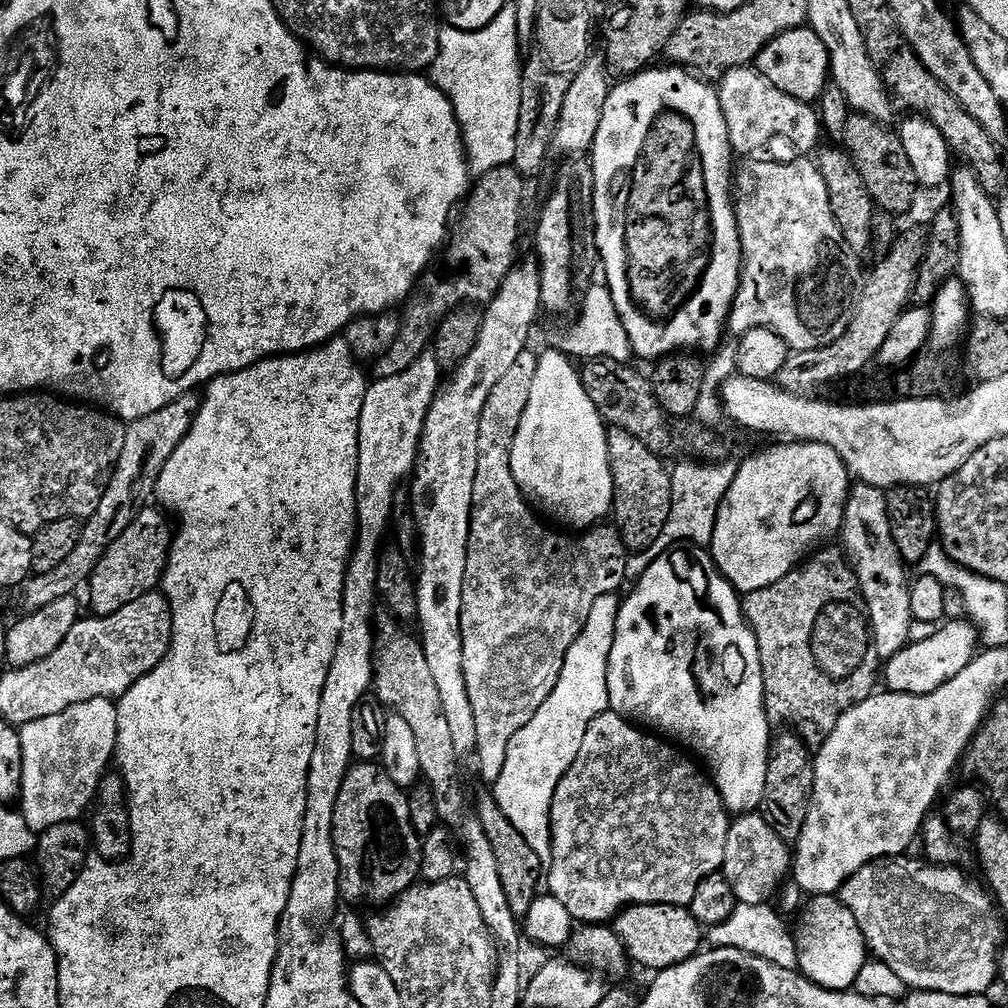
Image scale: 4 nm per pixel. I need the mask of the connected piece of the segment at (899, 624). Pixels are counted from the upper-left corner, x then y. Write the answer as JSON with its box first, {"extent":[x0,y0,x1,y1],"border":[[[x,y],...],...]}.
{"extent":[843,483,914,662],"border":[[[857,483],[849,491],[848,505],[844,511],[843,536],[843,551],[856,572],[861,594],[864,596],[867,619],[872,629],[872,643],[881,661],[887,662],[908,647],[913,639],[914,619],[911,612],[910,578],[908,580],[904,573],[906,565],[898,554],[898,546],[890,530],[885,489]]]}

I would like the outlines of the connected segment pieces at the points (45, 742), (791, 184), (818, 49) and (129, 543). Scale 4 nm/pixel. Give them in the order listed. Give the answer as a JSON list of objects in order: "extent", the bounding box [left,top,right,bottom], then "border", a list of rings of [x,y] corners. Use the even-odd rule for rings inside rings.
[{"extent":[18,698,118,834],"border":[[[94,698],[90,702],[70,706],[70,710],[62,710],[62,714],[50,714],[50,718],[39,718],[23,725],[19,733],[22,742],[22,790],[18,808],[29,827],[34,833],[39,834],[50,826],[80,820],[83,812],[85,811],[85,815],[93,807],[100,782],[109,771],[108,763],[113,763],[116,754],[118,738],[116,704],[112,700]]]},{"extent":[730,158,858,352],"border":[[[752,158],[747,162],[741,163],[744,164],[739,165],[738,171],[734,176],[734,207],[736,209],[736,221],[738,222],[738,226],[740,227],[740,241],[742,242],[742,246],[744,247],[744,266],[740,273],[740,292],[736,296],[736,302],[732,305],[732,315],[730,317],[730,328],[731,331],[736,331],[736,334],[743,334],[748,332],[752,328],[769,328],[771,332],[777,332],[777,334],[787,342],[789,349],[795,350],[797,352],[802,351],[810,351],[815,348],[824,348],[827,344],[834,342],[836,339],[840,339],[847,332],[847,328],[850,326],[852,322],[853,313],[856,310],[857,297],[858,297],[858,284],[855,284],[852,281],[852,272],[848,269],[848,264],[844,261],[844,252],[846,253],[846,245],[844,243],[844,235],[842,234],[842,230],[838,226],[838,222],[834,218],[834,210],[830,210],[830,194],[826,190],[826,182],[822,178],[822,174],[820,173],[819,167],[815,163],[812,164],[808,161],[808,158],[796,158],[800,160],[756,160],[760,158]]]},{"extent":[755,26,830,105],"border":[[[810,26],[795,28],[775,36],[756,56],[755,67],[760,75],[765,76],[778,90],[790,94],[803,104],[815,105],[830,84],[830,65],[828,51]]]},{"extent":[90,507,174,617],"border":[[[155,507],[141,510],[110,550],[106,550],[102,562],[98,562],[90,581],[92,608],[97,617],[113,616],[118,610],[130,606],[130,602],[161,587],[164,568],[168,565],[168,551],[174,539],[174,524],[159,507]]]}]

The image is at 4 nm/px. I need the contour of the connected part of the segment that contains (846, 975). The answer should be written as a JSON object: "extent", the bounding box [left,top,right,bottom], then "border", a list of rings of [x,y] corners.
{"extent":[795,895,866,992],"border":[[[830,895],[811,897],[799,916],[801,928],[795,933],[799,971],[820,987],[836,992],[849,991],[855,985],[852,983],[861,979],[866,963],[866,945],[854,914],[843,901]]]}

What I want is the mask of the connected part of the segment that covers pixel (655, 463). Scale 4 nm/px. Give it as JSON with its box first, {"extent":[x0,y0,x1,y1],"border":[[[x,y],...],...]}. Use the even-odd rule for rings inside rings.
{"extent":[608,428,672,542],"border":[[[612,428],[608,433],[608,456],[612,460],[616,487],[614,520],[621,524],[619,527],[625,537],[633,536],[645,542],[659,538],[670,518],[672,473],[669,465],[664,465],[656,455],[643,440],[626,430]]]}

